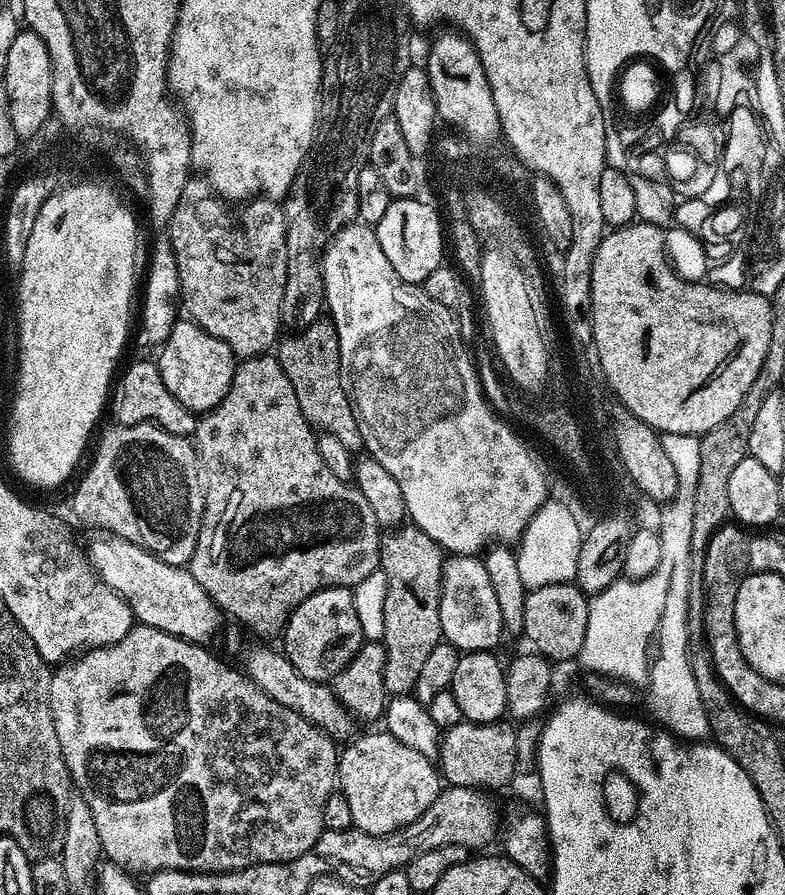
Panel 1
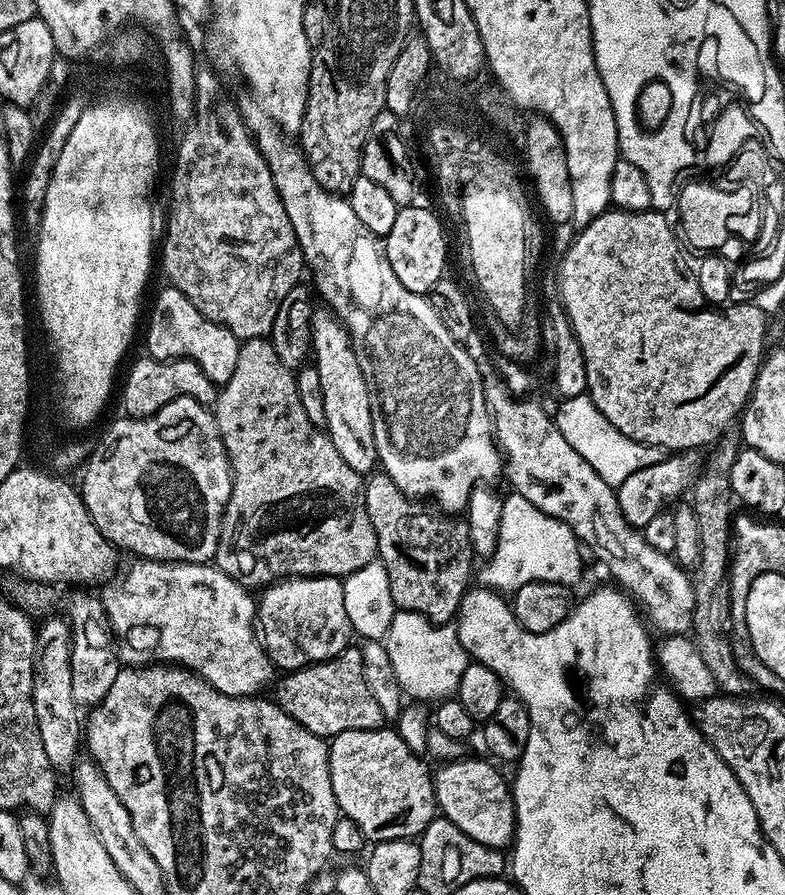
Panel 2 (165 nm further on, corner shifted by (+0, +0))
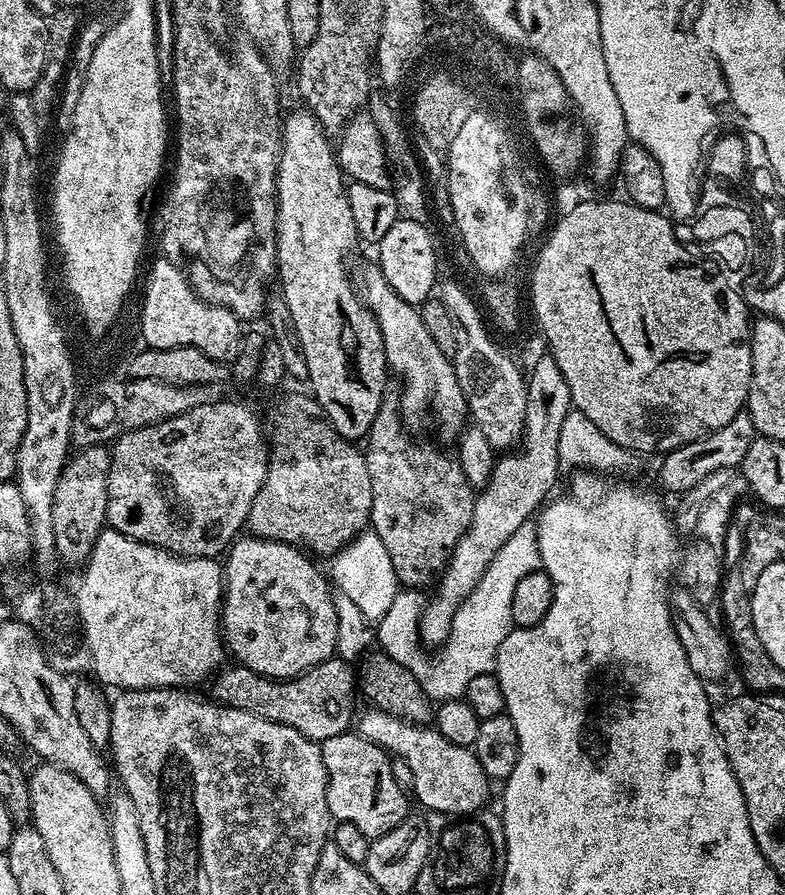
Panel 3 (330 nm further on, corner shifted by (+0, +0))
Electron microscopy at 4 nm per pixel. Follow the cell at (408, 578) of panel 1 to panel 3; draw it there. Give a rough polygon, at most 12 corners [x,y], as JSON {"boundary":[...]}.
{"boundary":[[385,395],[366,437],[371,531],[401,585],[439,577],[477,493]]}

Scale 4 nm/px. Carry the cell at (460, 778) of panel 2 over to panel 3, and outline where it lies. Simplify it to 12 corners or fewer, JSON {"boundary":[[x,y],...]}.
{"boundary":[[359,713],[355,731],[397,752],[432,812],[479,813],[490,781],[472,748],[435,727]]}

